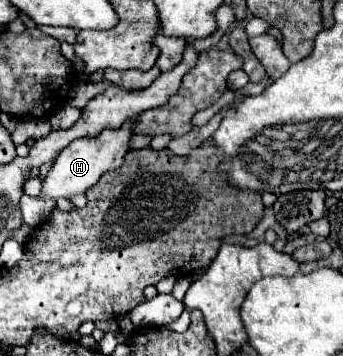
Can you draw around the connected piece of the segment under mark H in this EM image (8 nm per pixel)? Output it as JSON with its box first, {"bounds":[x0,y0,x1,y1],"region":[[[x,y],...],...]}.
{"bounds":[39,118,137,200],"region":[[[129,118],[129,122],[125,122],[125,126],[121,130],[105,130],[97,138],[79,138],[77,142],[67,146],[59,154],[49,176],[45,178],[43,190],[39,196],[47,196],[47,198],[57,200],[57,198],[69,198],[73,194],[83,194],[105,172],[117,170],[117,166],[123,164],[123,158],[131,148],[129,144],[131,144],[131,136],[133,136],[133,122],[137,122],[137,118]]]}

